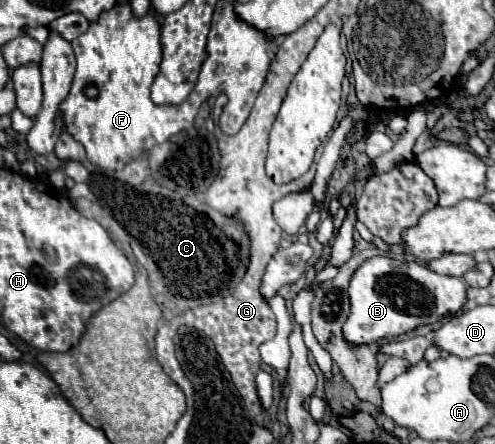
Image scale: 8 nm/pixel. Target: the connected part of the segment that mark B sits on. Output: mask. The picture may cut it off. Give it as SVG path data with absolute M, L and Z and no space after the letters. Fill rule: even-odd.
M385 256L365 260L349 284L351 314L345 322L345 340L369 344L381 338L401 336L423 324L435 324L455 314L467 300L467 286L461 278L441 276L417 262L397 262Z

